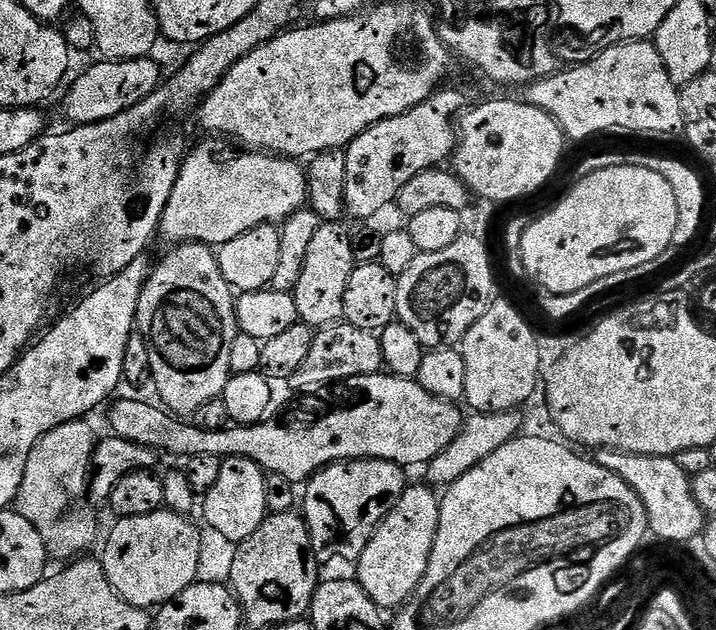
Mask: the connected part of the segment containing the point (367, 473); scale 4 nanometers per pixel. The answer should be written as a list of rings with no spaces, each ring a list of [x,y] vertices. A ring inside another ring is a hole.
[[[350,460],[314,473],[302,488],[302,515],[308,524],[312,553],[317,560],[359,561],[376,527],[402,498],[406,487],[404,472],[393,460]]]

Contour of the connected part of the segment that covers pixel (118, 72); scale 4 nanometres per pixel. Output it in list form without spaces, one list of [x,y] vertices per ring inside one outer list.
[[[152,58],[142,60],[105,60],[93,63],[75,77],[68,88],[68,97],[64,100],[64,112],[72,119],[73,125],[97,124],[114,118],[145,100],[160,87],[162,75],[160,68]]]

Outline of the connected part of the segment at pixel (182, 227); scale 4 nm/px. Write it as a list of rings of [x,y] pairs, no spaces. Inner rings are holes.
[[[204,139],[208,140],[180,161],[178,182],[170,190],[170,202],[162,210],[158,229],[165,245],[223,246],[255,228],[279,225],[308,204],[308,178],[295,159],[259,150],[232,152],[233,145],[223,139]]]

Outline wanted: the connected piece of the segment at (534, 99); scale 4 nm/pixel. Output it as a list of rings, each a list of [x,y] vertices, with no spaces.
[[[632,40],[629,44],[610,46],[584,64],[568,66],[551,76],[533,81],[523,89],[522,96],[527,103],[550,114],[569,141],[588,140],[603,132],[641,132],[644,136],[668,136],[671,132],[680,134],[684,130],[680,88],[670,82],[670,74],[666,74],[666,66],[662,66],[662,58],[655,43],[648,40]]]

